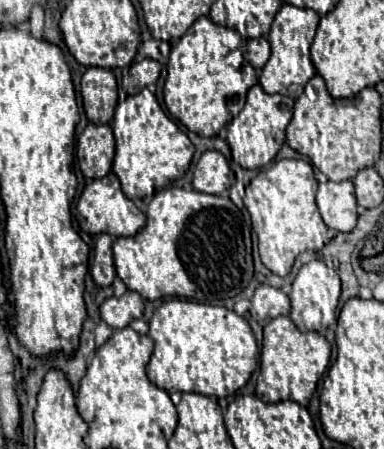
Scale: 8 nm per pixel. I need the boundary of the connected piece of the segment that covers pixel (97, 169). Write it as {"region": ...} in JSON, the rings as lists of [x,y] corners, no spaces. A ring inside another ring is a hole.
{"region":[[[89,124],[77,140],[77,160],[87,180],[107,176],[115,156],[115,138],[111,126]]]}

